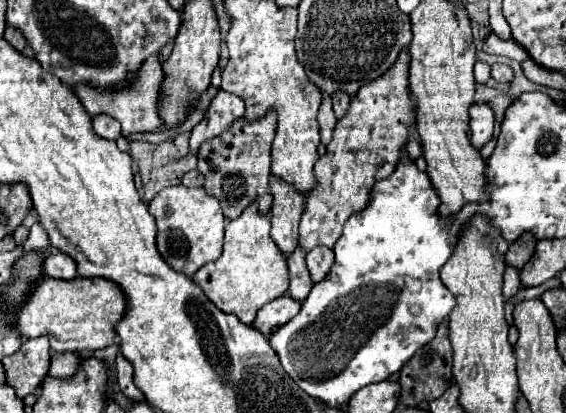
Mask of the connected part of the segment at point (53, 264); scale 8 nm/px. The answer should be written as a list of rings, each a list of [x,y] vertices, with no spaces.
[[[50,252],[42,262],[42,272],[48,278],[72,280],[72,278],[76,278],[76,262],[68,254]]]

